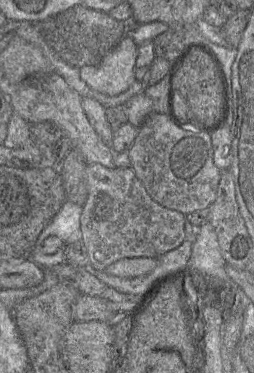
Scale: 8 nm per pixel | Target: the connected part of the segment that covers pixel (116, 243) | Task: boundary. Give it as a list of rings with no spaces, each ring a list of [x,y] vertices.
[[[89,163],[85,172],[88,197],[82,209],[80,227],[82,241],[89,255],[89,265],[94,270],[103,272],[109,265],[124,258],[158,258],[178,247],[186,239],[186,215],[155,202],[132,167],[111,169],[99,163]]]

